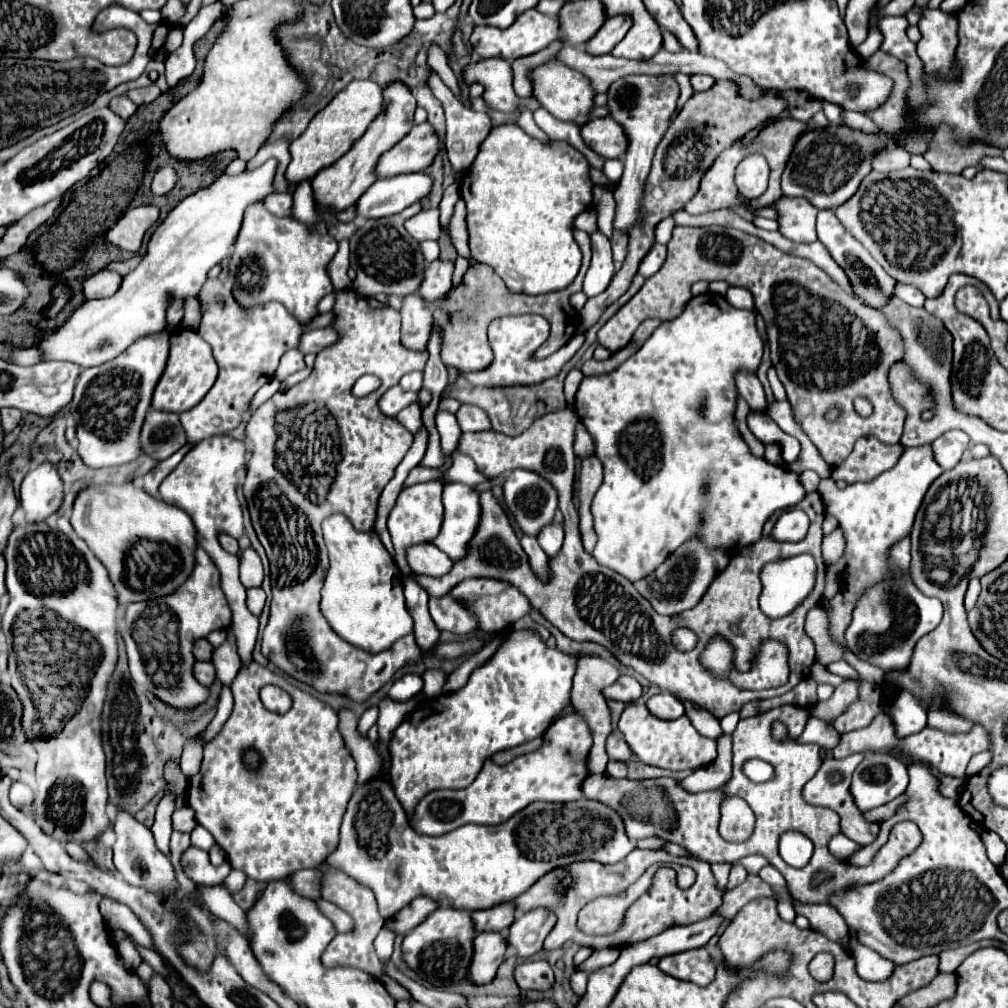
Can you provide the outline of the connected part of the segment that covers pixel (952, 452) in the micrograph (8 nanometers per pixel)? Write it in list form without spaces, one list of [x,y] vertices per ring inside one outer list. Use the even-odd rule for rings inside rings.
[[[961,430],[945,432],[933,442],[933,454],[937,458],[937,464],[945,470],[951,470],[955,464],[959,464],[967,446],[969,446],[969,436],[965,432]]]

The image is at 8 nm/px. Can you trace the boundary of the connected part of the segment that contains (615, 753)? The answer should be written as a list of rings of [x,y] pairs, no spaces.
[[[607,744],[607,754],[611,760],[621,760],[621,762],[627,762],[631,758],[631,750],[627,748],[627,744]]]

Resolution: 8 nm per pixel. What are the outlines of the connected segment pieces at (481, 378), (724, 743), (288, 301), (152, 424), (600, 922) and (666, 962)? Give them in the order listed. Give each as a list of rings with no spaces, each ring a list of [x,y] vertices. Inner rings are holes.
[[[521,314],[521,316],[505,316],[505,318],[497,318],[491,322],[488,328],[488,339],[492,345],[493,362],[479,370],[479,372],[461,372],[459,376],[467,378],[467,382],[471,386],[485,386],[485,388],[503,388],[503,386],[531,386],[531,384],[539,384],[547,378],[553,378],[559,374],[559,370],[563,368],[565,362],[569,362],[575,352],[583,346],[585,336],[577,334],[573,336],[563,350],[557,350],[555,354],[551,354],[545,360],[537,360],[533,354],[535,350],[547,340],[547,330],[549,324],[543,316],[537,314]]]
[[[722,734],[717,739],[717,757],[711,766],[693,770],[683,786],[688,792],[723,790],[731,780],[732,773],[732,736]]]
[[[261,202],[251,204],[245,212],[241,232],[231,254],[231,274],[235,276],[233,296],[243,306],[277,300],[299,322],[309,322],[317,314],[317,304],[325,294],[333,292],[327,276],[327,264],[337,252],[337,242],[329,234],[311,232],[309,226],[293,218],[275,218]]]
[[[149,410],[139,432],[139,442],[143,454],[155,460],[169,458],[173,452],[185,446],[185,434],[181,430],[179,416]]]
[[[654,866],[649,867],[642,876],[619,896],[601,896],[589,902],[579,912],[579,928],[585,934],[613,934],[623,926],[625,912],[652,884]]]
[[[695,948],[661,958],[659,968],[677,980],[687,980],[697,986],[707,986],[715,980],[717,966],[705,948]]]

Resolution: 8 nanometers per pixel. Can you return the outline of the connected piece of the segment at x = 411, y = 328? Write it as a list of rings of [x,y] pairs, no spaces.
[[[419,292],[403,298],[401,318],[401,342],[411,350],[423,350],[431,336],[431,310]]]

